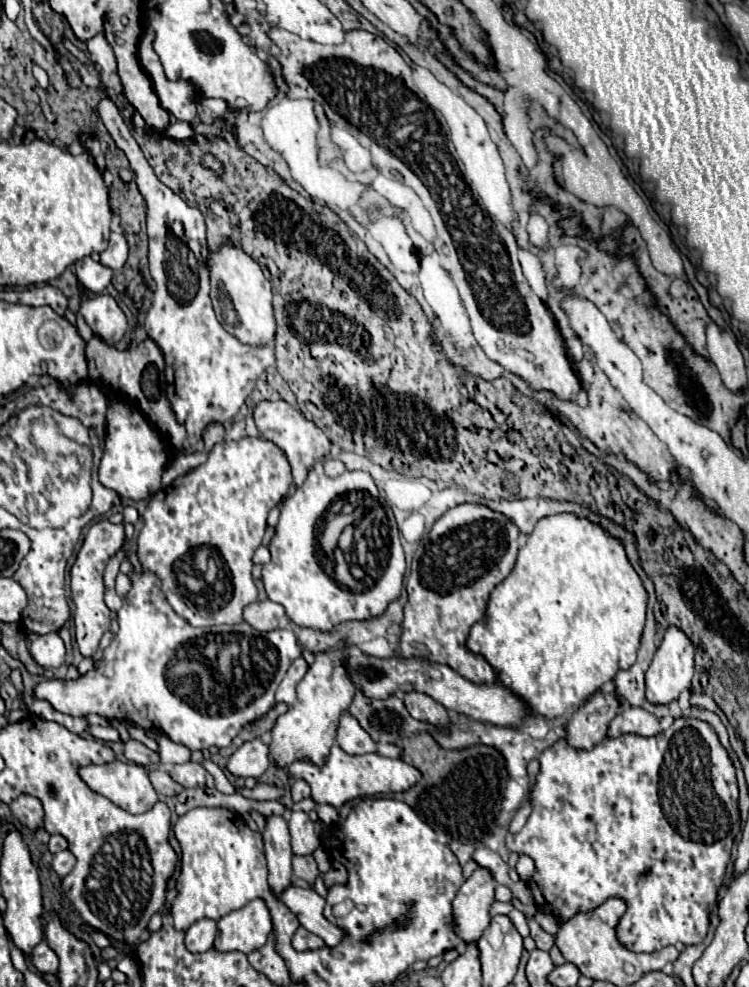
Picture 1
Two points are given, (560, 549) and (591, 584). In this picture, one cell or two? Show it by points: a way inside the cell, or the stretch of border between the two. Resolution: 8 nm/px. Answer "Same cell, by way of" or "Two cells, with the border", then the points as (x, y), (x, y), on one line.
Same cell, by way of (572, 568)

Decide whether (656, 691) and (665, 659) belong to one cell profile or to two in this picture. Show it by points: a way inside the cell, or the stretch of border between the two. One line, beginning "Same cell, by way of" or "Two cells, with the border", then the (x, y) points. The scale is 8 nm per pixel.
Same cell, by way of (662, 687)

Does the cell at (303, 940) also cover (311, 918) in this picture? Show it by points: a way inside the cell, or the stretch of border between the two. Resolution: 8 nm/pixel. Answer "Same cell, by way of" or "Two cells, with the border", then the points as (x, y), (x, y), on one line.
Two cells, with the border (301, 926), (321, 937), (326, 946)

